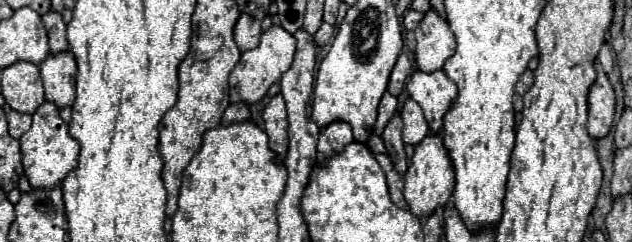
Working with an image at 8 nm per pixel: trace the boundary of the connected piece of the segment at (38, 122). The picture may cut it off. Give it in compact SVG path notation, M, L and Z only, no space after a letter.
M43 102L37 112L33 114L33 124L29 132L21 136L21 154L23 154L23 168L31 188L53 188L59 186L65 176L77 168L79 144L69 136L67 126L59 118L59 108L53 102Z

